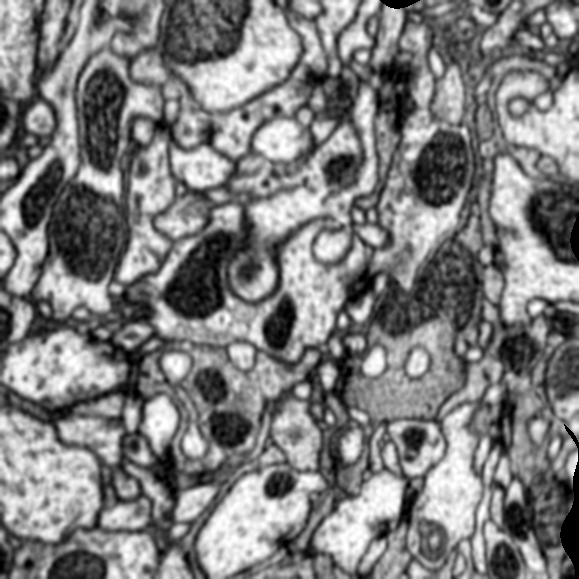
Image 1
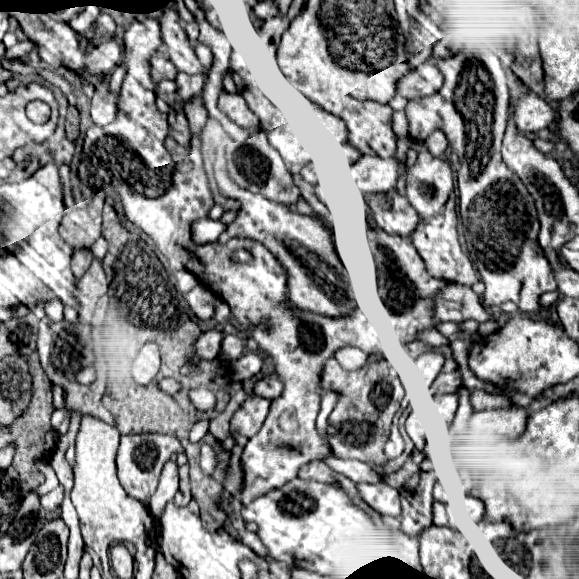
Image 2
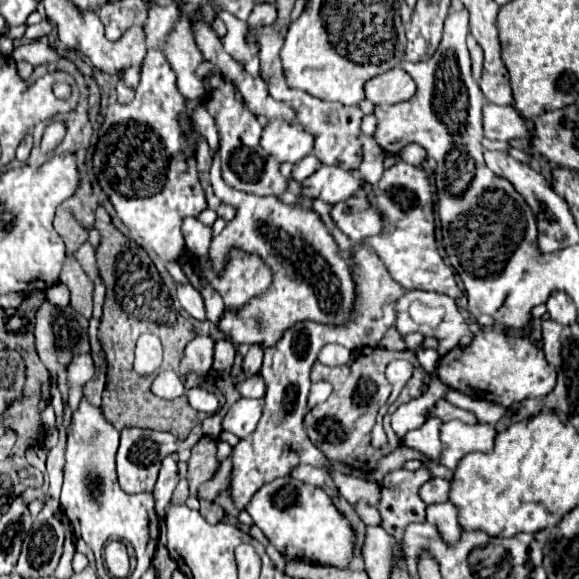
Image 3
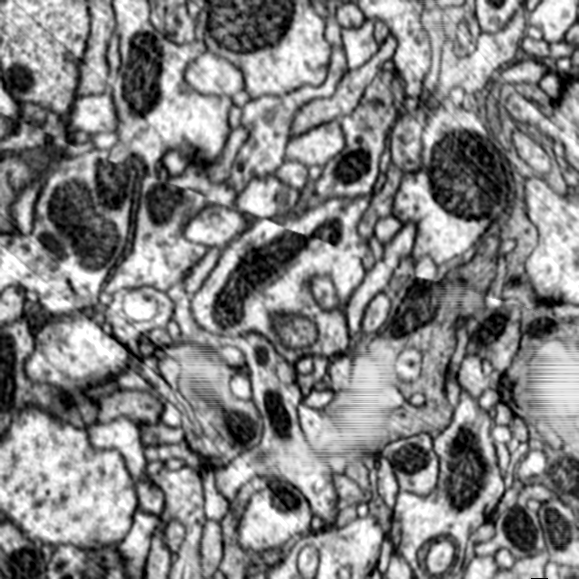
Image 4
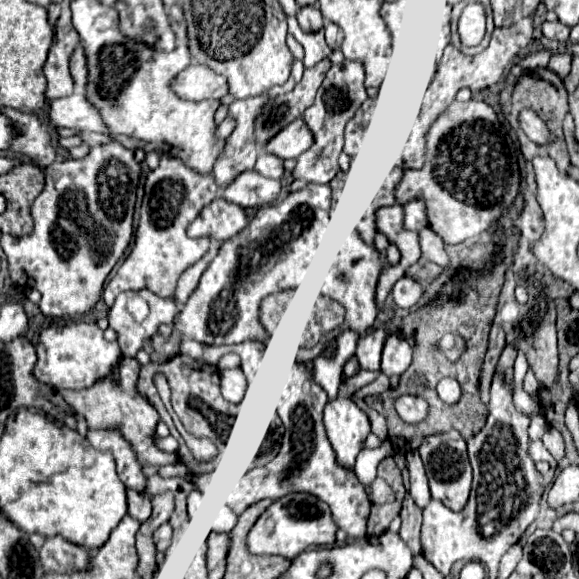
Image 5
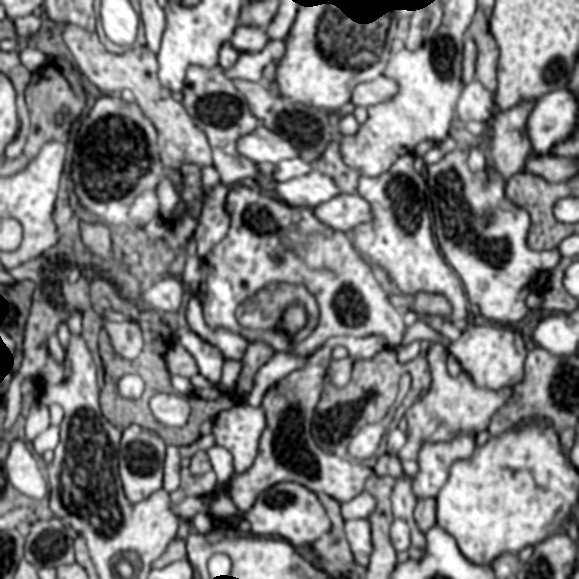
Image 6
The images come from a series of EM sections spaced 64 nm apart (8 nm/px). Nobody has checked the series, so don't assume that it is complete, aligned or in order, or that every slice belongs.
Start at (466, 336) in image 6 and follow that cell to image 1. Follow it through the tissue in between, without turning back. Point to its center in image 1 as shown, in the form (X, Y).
(58, 369)

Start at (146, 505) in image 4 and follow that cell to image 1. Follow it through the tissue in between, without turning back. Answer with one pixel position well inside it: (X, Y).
(128, 489)

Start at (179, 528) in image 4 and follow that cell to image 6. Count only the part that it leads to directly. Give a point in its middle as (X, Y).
(399, 529)

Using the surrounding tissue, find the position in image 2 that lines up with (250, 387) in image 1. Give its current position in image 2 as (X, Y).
(344, 392)

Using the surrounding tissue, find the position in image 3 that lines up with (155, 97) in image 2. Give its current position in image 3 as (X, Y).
(181, 85)

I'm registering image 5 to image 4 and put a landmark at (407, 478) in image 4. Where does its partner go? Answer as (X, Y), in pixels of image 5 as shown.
(439, 484)

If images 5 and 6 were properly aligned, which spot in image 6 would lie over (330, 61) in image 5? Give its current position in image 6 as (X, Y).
(228, 75)

